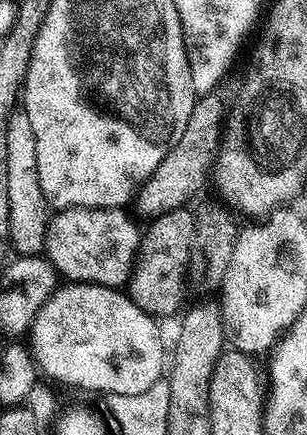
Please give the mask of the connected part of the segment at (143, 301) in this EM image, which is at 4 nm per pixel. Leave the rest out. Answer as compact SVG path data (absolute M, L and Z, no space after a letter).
M182 208L152 219L146 225L149 226L146 230L144 227L141 244L137 247L137 258L133 261L133 273L129 275L127 293L132 302L139 304L139 308L143 308L143 312L153 318L164 320L177 309L182 309L185 273L189 270L189 252L194 249L196 224L194 211Z

